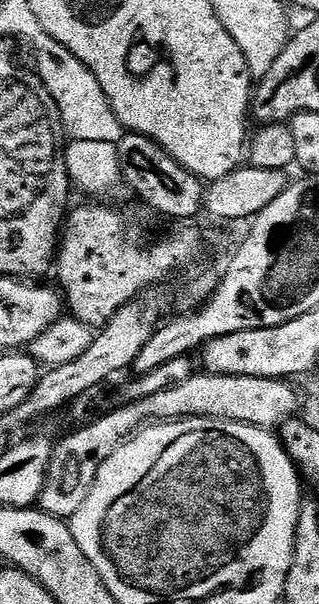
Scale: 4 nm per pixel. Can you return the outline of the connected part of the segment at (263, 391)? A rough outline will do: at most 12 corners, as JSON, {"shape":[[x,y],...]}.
{"shape":[[195,372],[54,443],[38,505],[69,520],[146,422],[274,431],[300,413],[285,378]]}

